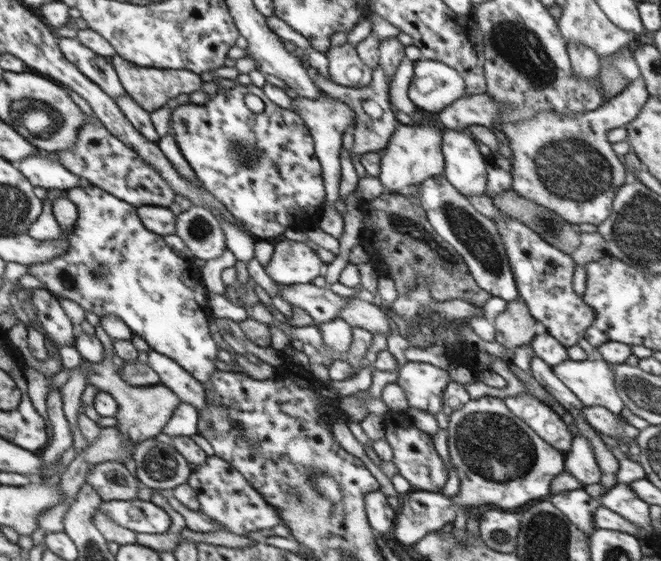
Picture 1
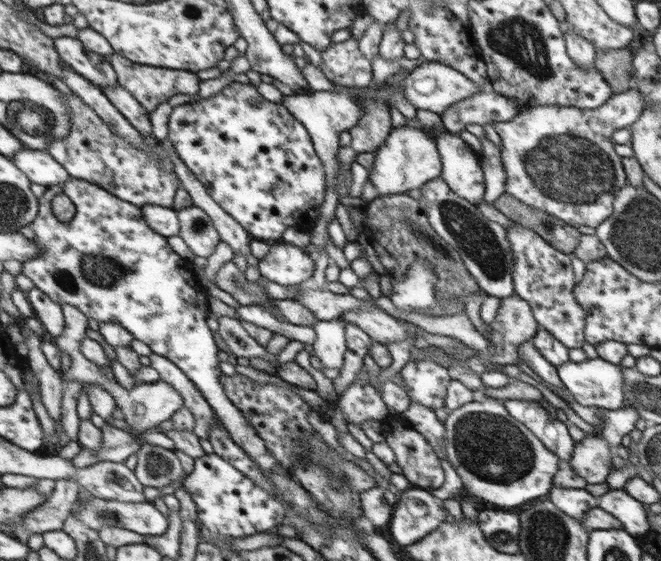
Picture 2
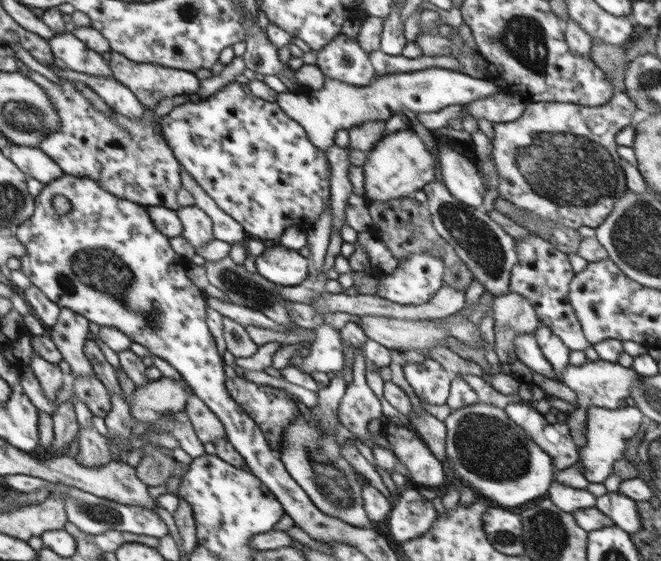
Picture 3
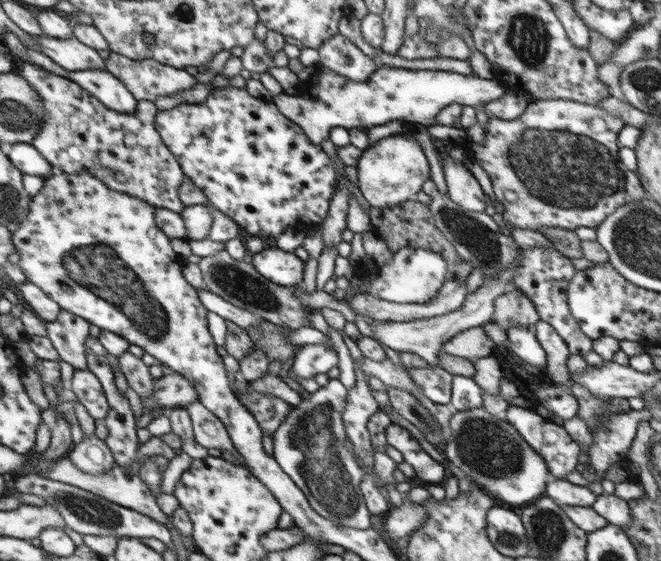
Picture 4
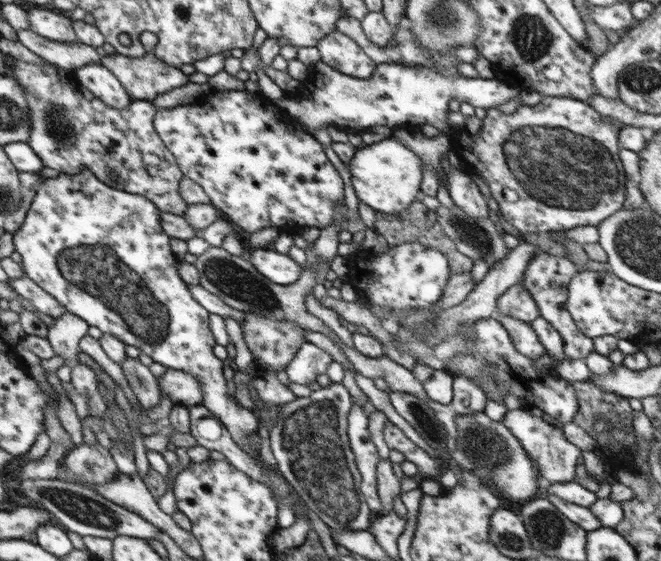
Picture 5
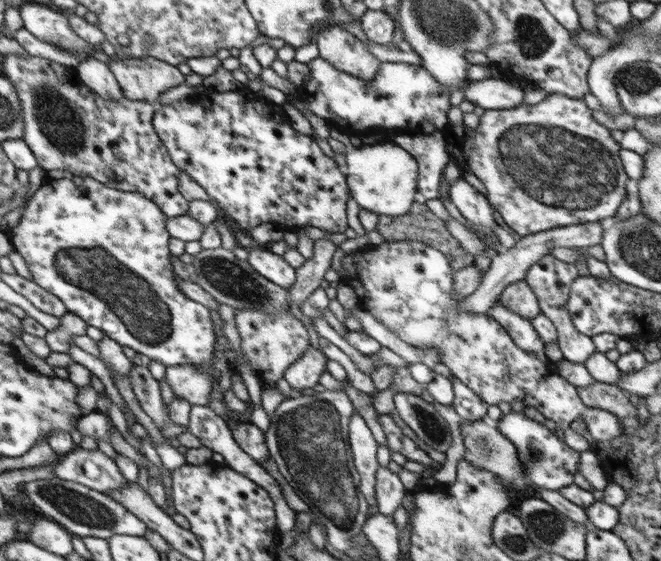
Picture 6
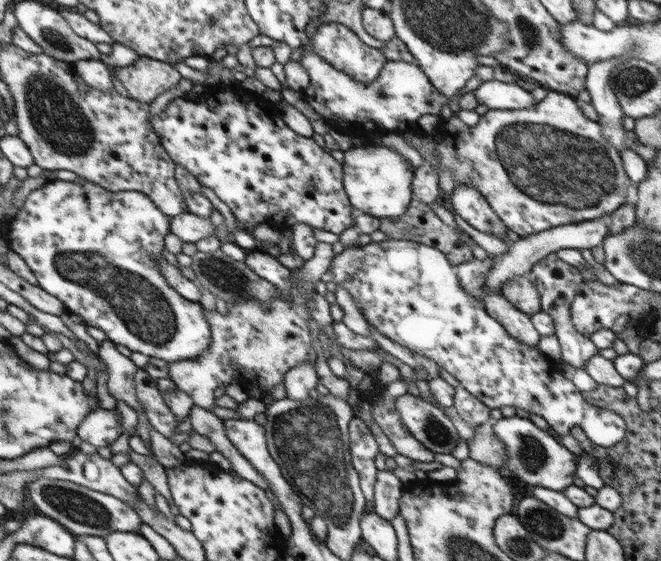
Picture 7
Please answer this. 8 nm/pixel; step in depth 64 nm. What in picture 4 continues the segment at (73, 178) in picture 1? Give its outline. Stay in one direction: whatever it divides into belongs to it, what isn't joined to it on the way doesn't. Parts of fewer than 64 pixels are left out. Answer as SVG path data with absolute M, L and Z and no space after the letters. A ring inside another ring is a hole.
M16 143L12 144L10 153L7 155L9 159L17 166L24 174L32 174L32 176L40 176L44 180L47 177L51 177L57 172L48 159L43 157L43 154L38 152L37 148L34 148L28 143Z

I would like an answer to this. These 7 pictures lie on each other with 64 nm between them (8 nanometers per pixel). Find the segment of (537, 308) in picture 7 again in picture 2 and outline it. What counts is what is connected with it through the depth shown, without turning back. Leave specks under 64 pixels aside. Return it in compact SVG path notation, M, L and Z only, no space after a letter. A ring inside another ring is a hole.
M518 295L501 298L501 305L491 324L491 342L495 354L490 356L494 364L515 364L519 358L519 346L530 341L540 329L531 306Z

